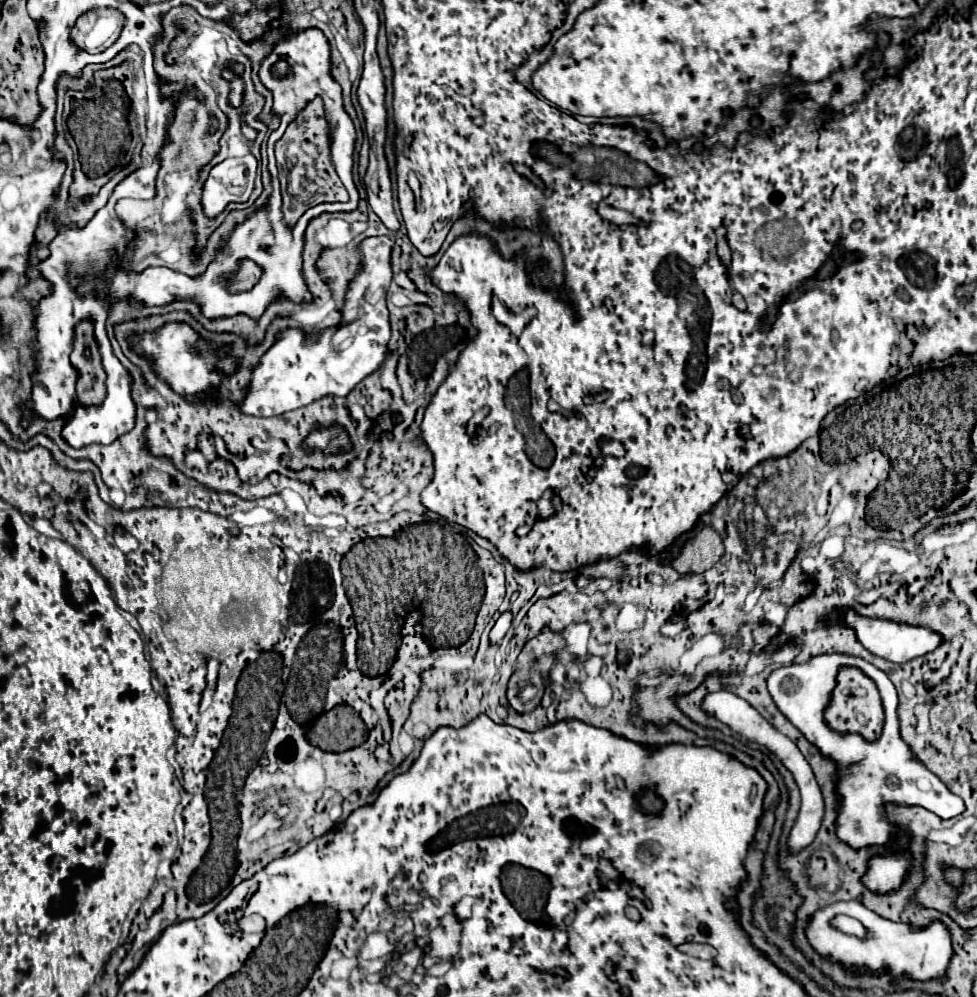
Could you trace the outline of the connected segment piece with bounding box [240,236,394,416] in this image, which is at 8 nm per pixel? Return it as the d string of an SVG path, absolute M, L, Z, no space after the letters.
M366 238L362 242L362 272L354 278L346 292L346 304L342 308L342 322L340 326L334 326L332 330L324 330L324 334L316 336L304 336L300 330L288 330L280 336L274 348L270 348L262 360L260 366L252 372L252 384L246 400L242 402L240 410L250 416L280 416L284 412L302 408L312 404L314 400L320 400L324 396L346 396L360 380L364 380L368 374L380 368L380 364L386 358L386 346L390 340L390 322L388 322L388 308L386 308L386 292L392 280L392 266L390 266L390 252L392 252L394 240L384 238Z

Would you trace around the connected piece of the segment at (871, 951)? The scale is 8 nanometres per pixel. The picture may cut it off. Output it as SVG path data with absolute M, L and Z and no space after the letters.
M824 910L824 916L812 916L812 922L808 926L808 938L810 944L828 960L842 962L844 966L858 966L858 968L870 968L876 974L882 972L882 968L888 968L892 976L908 974L914 980L940 979L945 975L948 962L952 957L952 941L944 924L934 922L926 930L914 930L908 924L876 924L872 916L866 914L848 914L862 922L866 928L866 940L860 940L856 936L848 936L836 928L832 928L832 918L838 916L836 910Z

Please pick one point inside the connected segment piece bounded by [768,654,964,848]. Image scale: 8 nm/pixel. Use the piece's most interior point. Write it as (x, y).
(802, 692)

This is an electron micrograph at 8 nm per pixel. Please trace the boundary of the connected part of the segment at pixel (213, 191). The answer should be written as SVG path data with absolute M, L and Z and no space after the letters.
M252 154L244 158L228 158L226 162L214 166L206 180L202 198L206 216L214 218L230 202L246 202L254 186L256 168L258 162Z

